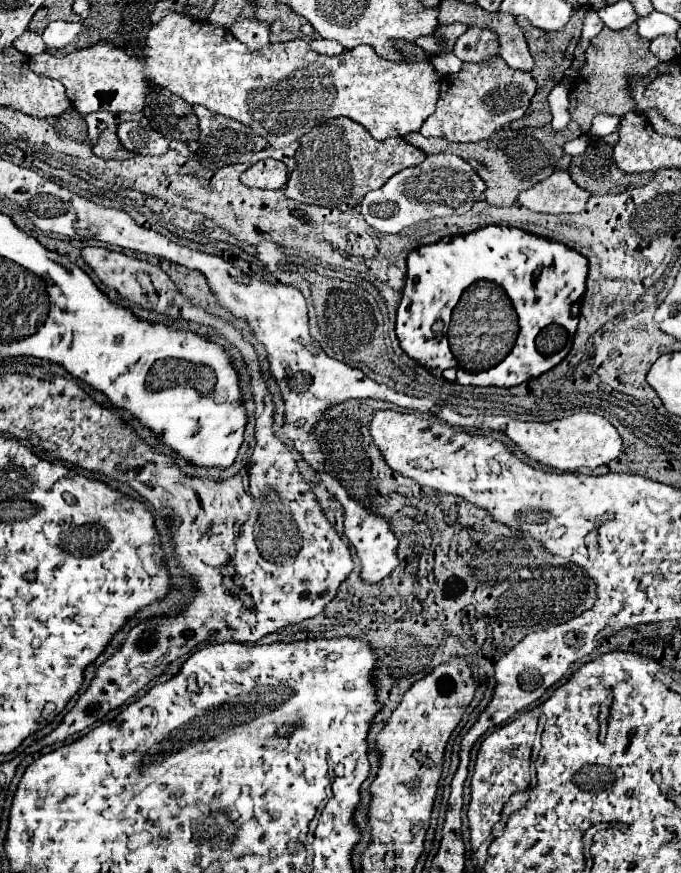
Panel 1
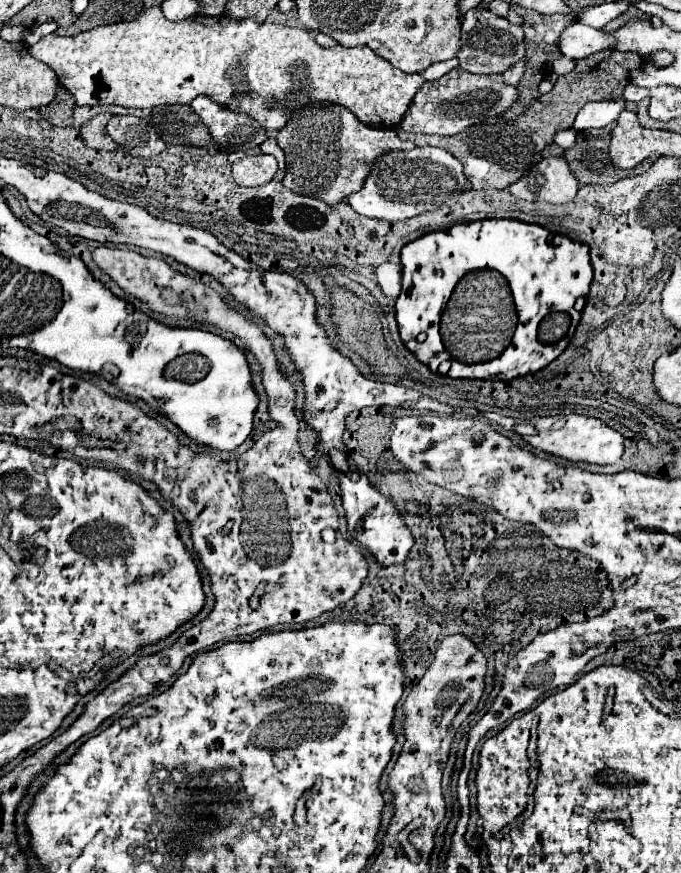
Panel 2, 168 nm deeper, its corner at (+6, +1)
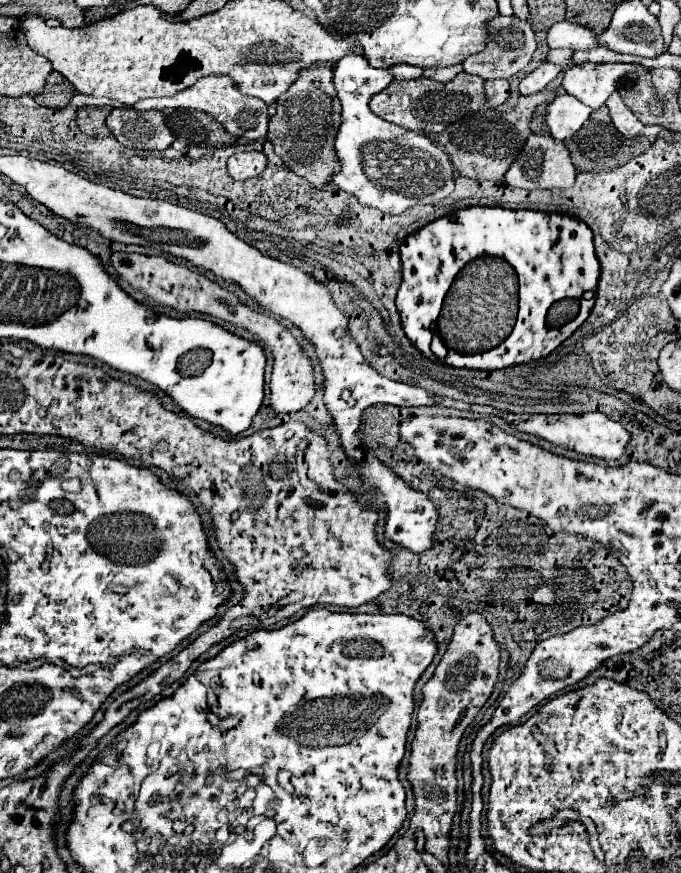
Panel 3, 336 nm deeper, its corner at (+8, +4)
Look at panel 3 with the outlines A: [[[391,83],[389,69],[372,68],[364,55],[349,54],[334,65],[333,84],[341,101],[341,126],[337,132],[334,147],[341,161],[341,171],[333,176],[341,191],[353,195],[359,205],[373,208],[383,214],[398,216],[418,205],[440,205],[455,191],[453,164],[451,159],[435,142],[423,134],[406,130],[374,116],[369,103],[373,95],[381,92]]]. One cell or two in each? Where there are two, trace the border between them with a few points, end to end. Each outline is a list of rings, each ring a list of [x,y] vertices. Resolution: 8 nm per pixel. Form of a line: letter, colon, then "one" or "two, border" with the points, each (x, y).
A: one

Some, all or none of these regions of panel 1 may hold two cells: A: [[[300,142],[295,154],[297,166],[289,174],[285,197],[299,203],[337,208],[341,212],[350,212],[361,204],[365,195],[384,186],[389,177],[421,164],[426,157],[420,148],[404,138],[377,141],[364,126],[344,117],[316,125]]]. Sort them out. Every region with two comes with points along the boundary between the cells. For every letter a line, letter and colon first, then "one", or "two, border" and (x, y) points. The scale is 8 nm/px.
A: one

